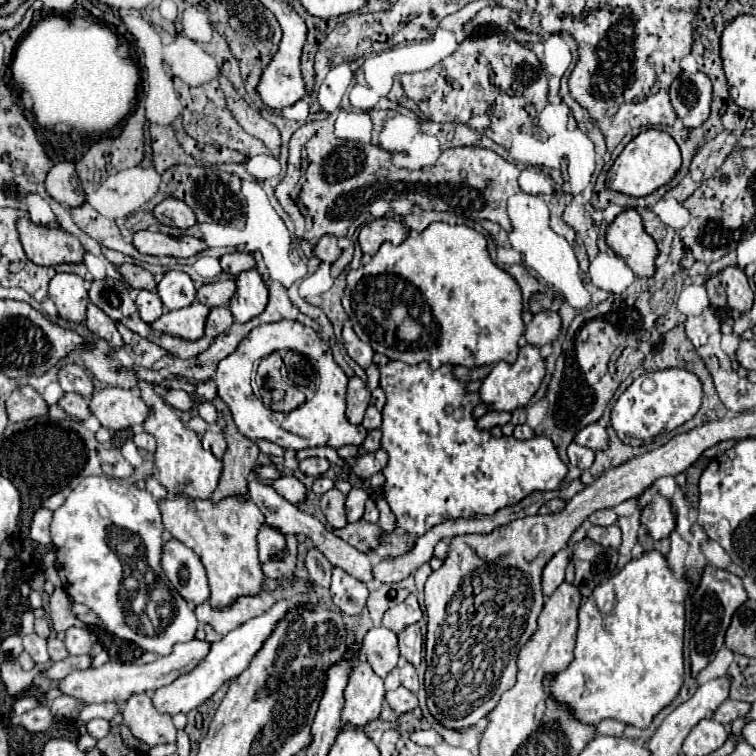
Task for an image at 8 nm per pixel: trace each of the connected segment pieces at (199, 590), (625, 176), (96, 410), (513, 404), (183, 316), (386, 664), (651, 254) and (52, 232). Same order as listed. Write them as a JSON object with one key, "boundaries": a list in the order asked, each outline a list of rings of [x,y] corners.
{"boundaries":[[[[176,539],[164,543],[162,567],[170,583],[186,601],[200,605],[208,599],[210,589],[204,565],[200,563],[200,557],[196,557],[196,553],[188,549],[184,543]]],[[[648,129],[636,135],[618,155],[618,159],[608,171],[606,187],[612,191],[632,195],[632,197],[644,197],[656,191],[658,187],[670,183],[676,177],[680,165],[682,165],[682,155],[680,155],[680,147],[676,145],[676,141],[664,131]]],[[[104,387],[90,399],[92,415],[102,427],[120,431],[132,425],[142,425],[148,417],[148,407],[136,389]]],[[[524,345],[520,347],[518,359],[516,363],[508,365],[508,363],[496,363],[494,369],[490,371],[490,375],[484,379],[482,387],[480,387],[480,401],[490,409],[490,411],[516,411],[518,407],[524,407],[530,397],[538,391],[540,381],[544,379],[546,367],[544,367],[544,359],[540,357],[538,347],[534,345]]],[[[194,301],[188,307],[164,313],[162,317],[158,317],[152,323],[152,329],[174,335],[174,337],[194,341],[194,339],[200,339],[204,335],[204,323],[206,323],[208,313],[210,313],[208,305],[202,305],[200,301]]],[[[372,627],[362,641],[366,659],[376,675],[386,677],[398,663],[396,633],[386,627]]],[[[624,209],[610,225],[606,233],[606,243],[614,253],[618,253],[628,267],[638,277],[654,275],[654,259],[658,255],[658,247],[654,239],[646,233],[642,217],[636,209]]],[[[20,217],[16,229],[28,259],[36,265],[80,263],[84,257],[84,247],[78,237],[66,233],[62,227],[36,225],[28,217]]]]}

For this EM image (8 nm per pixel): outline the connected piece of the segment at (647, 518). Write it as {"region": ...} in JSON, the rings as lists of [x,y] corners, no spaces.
{"region":[[[656,495],[654,501],[642,509],[640,523],[648,529],[648,535],[654,541],[668,537],[674,531],[674,513],[672,513],[670,501]]]}

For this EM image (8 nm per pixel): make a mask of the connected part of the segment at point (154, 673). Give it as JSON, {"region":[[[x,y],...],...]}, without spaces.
{"region":[[[192,639],[188,643],[178,643],[174,645],[170,655],[158,657],[154,663],[148,665],[136,665],[136,663],[116,663],[110,661],[98,669],[86,669],[86,671],[74,671],[70,673],[66,679],[60,681],[60,689],[70,695],[76,697],[84,703],[114,703],[118,707],[122,707],[128,697],[132,697],[134,693],[150,693],[156,691],[164,685],[170,685],[172,681],[176,681],[180,675],[190,673],[196,665],[200,665],[204,661],[204,657],[210,651],[210,643],[208,641],[200,641],[200,639]]]}

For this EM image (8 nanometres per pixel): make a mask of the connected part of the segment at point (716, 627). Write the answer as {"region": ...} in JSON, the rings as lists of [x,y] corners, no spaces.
{"region":[[[706,565],[700,575],[700,583],[692,595],[692,639],[690,639],[690,659],[692,659],[692,675],[696,677],[714,653],[724,645],[724,633],[730,625],[732,613],[748,599],[746,589],[742,587],[742,579],[726,569],[718,569],[714,565]]]}

